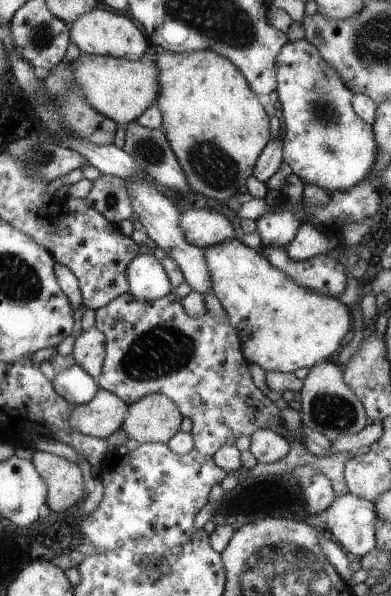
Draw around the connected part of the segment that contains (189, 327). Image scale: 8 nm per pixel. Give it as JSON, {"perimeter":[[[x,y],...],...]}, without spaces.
{"perimeter":[[[173,292],[167,293],[163,297],[153,300],[153,301],[141,301],[135,299],[133,295],[127,293],[120,295],[117,299],[113,299],[111,303],[107,303],[105,307],[97,309],[96,313],[96,328],[105,335],[106,338],[106,354],[103,360],[103,373],[99,377],[100,389],[107,389],[111,393],[115,393],[117,396],[121,397],[123,401],[127,404],[132,404],[134,401],[138,402],[139,399],[145,397],[146,394],[151,393],[163,393],[167,397],[173,399],[175,403],[179,405],[179,411],[183,413],[183,417],[189,417],[193,422],[193,429],[190,434],[194,439],[194,448],[197,451],[203,452],[203,455],[214,455],[216,451],[219,451],[223,445],[234,445],[235,441],[243,435],[247,435],[248,438],[251,437],[257,431],[257,429],[279,429],[279,435],[288,438],[291,435],[291,431],[287,429],[283,417],[281,417],[281,404],[272,402],[269,398],[265,397],[265,392],[261,390],[251,378],[249,373],[249,367],[245,365],[243,361],[243,353],[241,353],[242,338],[234,325],[229,323],[229,319],[215,319],[213,315],[207,313],[203,317],[189,317],[183,307],[181,307],[181,299],[179,296]]]}

